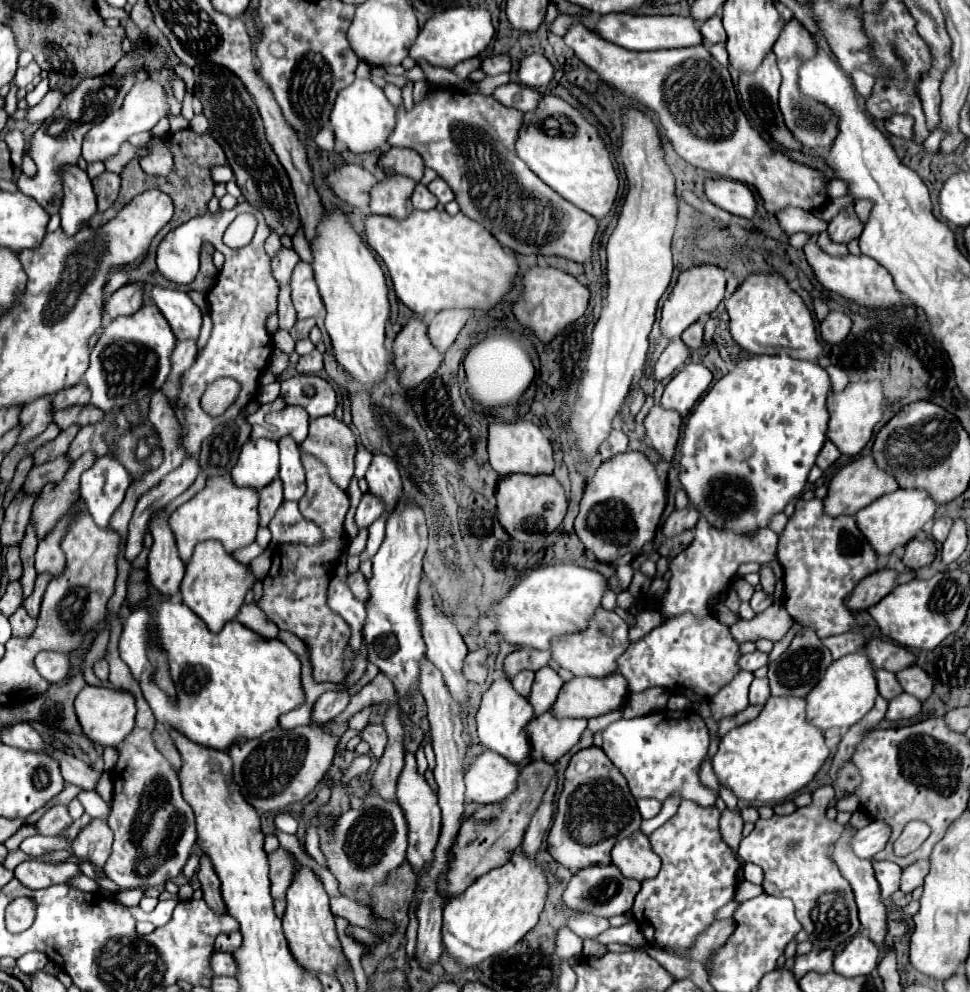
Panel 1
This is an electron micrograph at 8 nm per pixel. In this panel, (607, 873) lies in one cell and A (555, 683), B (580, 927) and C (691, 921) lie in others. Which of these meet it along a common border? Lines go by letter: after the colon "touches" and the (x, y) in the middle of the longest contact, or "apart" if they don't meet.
A: apart
B: touches (590, 913)
C: touches (636, 896)

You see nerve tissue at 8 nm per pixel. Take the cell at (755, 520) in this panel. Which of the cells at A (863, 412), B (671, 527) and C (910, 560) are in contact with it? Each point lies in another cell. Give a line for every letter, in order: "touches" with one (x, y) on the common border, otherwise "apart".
A: touches (828, 415)
B: touches (696, 510)
C: apart

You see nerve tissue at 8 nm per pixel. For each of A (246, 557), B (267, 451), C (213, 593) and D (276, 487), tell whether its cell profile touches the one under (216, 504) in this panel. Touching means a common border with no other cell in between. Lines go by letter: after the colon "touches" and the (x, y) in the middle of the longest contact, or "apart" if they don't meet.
A: touches (243, 547)
B: touches (241, 486)
C: touches (205, 541)
D: touches (257, 509)

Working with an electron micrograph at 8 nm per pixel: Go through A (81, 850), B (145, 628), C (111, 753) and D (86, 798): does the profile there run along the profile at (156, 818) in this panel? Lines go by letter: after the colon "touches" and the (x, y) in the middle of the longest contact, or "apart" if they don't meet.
A: touches (111, 846)
B: touches (133, 677)
C: touches (118, 758)
D: touches (109, 809)

